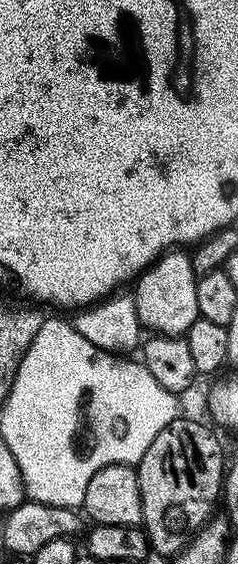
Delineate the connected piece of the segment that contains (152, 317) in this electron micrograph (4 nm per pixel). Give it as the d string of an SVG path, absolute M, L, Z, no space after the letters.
M185 251L162 253L152 265L146 267L136 278L132 286L134 289L131 289L142 330L162 337L188 334L189 328L199 320L199 299L195 295L198 276L193 269L192 256Z

